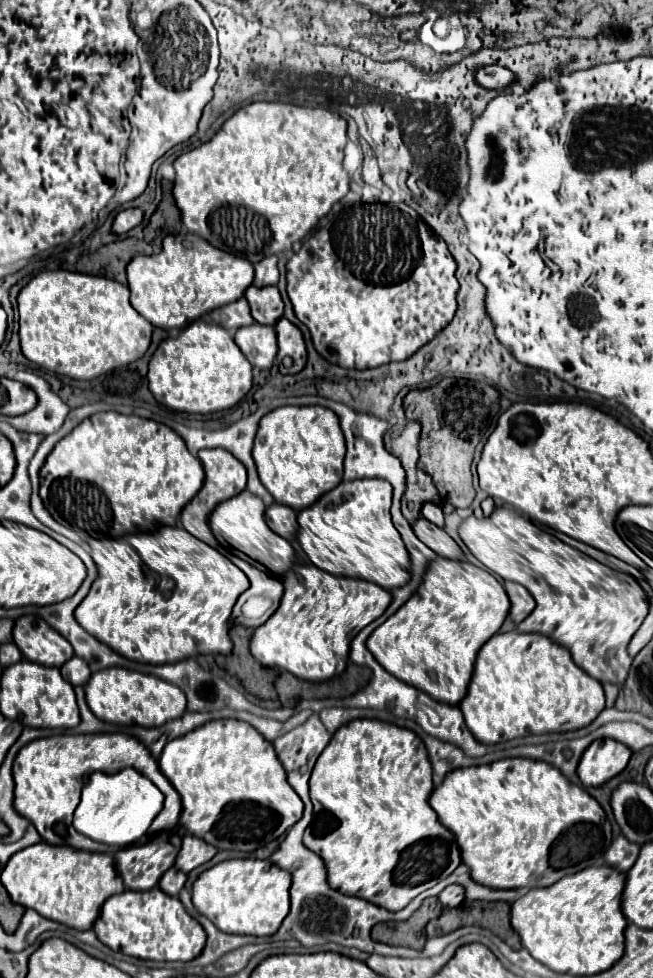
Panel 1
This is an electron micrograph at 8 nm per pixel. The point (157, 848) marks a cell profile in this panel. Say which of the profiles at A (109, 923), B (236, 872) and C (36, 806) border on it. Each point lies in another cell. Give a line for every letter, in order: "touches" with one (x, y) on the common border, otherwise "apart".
A: touches (141, 890)
B: apart
C: touches (162, 830)

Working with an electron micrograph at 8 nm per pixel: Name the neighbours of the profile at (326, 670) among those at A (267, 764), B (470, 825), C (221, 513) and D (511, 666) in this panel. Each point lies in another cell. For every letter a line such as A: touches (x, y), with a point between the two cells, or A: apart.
A: apart
B: apart
C: touches (287, 570)
D: apart

